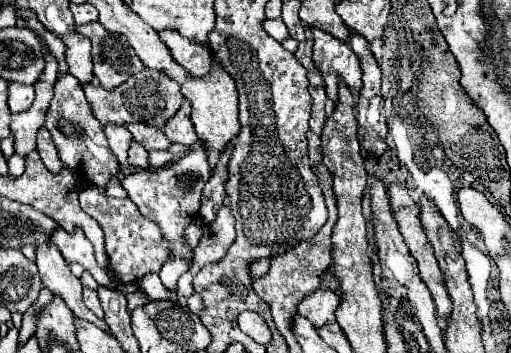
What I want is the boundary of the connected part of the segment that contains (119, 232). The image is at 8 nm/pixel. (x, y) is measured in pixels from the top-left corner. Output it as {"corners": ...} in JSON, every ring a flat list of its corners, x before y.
{"corners":[[86,187,79,192,79,204,84,212,100,223,104,237,106,237,106,253,110,259,108,275,120,285,126,283,138,283,148,273,158,273,162,263,168,257,168,249,164,245,162,233,158,225,150,219,146,219,138,207,130,199,114,199,108,197,98,187]]}

